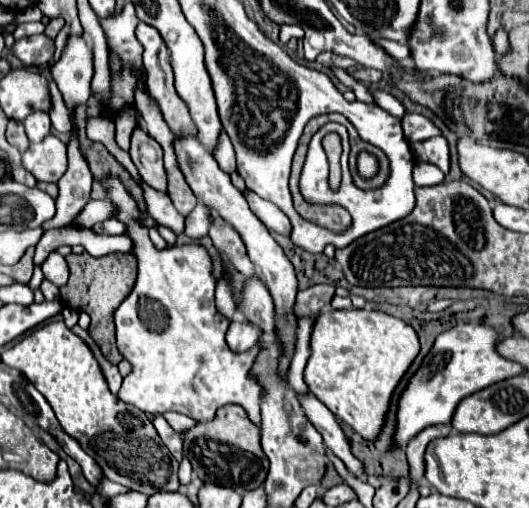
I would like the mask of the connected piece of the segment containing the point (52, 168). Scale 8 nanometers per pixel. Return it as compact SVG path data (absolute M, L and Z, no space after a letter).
M47 136L43 142L31 144L23 154L23 166L43 182L59 182L67 170L67 146L55 138Z

